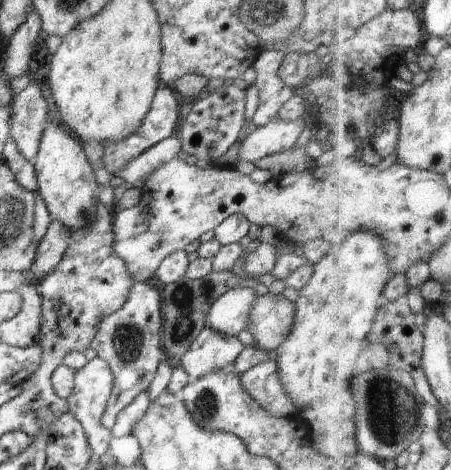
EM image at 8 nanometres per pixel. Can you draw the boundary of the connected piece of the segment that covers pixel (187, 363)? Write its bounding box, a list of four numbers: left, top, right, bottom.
[178,327,245,380]

